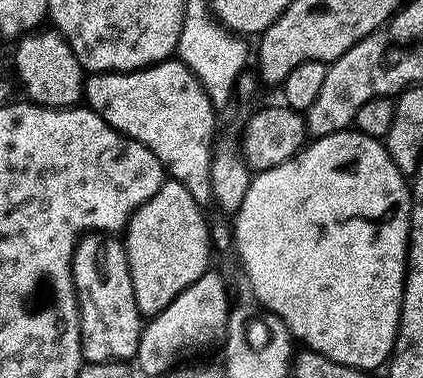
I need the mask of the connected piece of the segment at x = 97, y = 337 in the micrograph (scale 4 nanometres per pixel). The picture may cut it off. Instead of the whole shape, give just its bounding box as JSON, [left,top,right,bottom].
[71,232,145,362]

